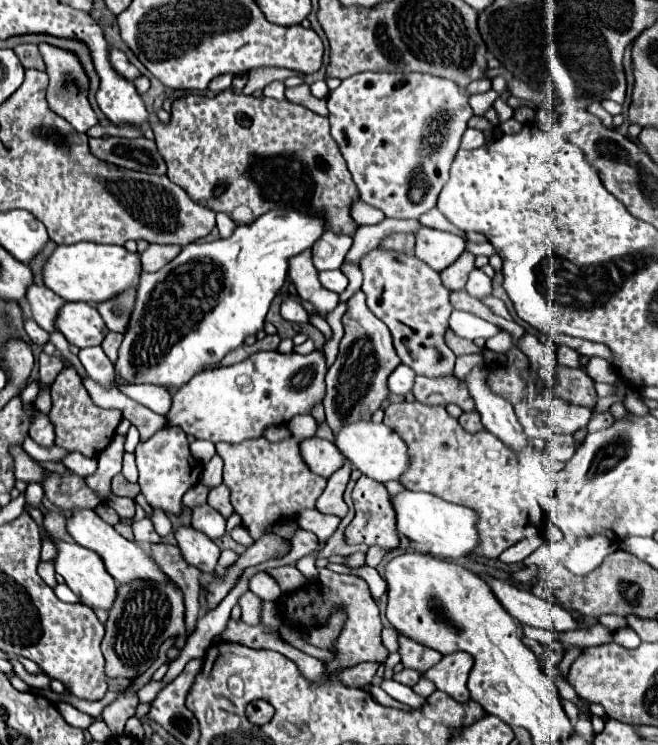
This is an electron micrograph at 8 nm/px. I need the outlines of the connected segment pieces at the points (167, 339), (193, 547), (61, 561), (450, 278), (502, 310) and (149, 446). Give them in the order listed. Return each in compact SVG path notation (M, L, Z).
M269 211L249 225L237 225L231 237L211 243L191 243L155 273L141 271L137 287L137 303L129 321L129 329L119 347L115 371L127 383L153 383L163 387L181 387L195 373L205 371L205 365L215 365L229 351L237 349L247 335L263 329L267 309L285 285L287 261L309 249L327 231L325 213L299 213L299 211Z
M185 525L175 531L175 539L183 559L189 565L199 567L203 573L215 571L219 559L219 547L205 533L193 529L191 525Z
M51 537L51 541L57 547L57 555L53 557L53 565L55 571L65 579L65 583L69 585L69 589L87 605L93 609L105 609L109 611L113 607L113 597L117 597L117 583L113 581L113 577L107 573L107 569L103 567L101 557L95 551L89 551L77 543L67 543L67 541L59 541L55 537Z
M463 253L449 269L441 271L441 283L445 285L445 289L449 289L451 293L453 293L453 291L461 291L461 289L465 287L467 273L475 267L473 261L475 261L475 255Z
M483 297L483 299L479 299L483 305L487 305L495 315L499 315L499 317L505 317L505 319L511 319L511 315L509 315L509 311L507 311L507 307L505 307L505 303L501 301L501 299L497 299L497 297Z
M181 427L159 429L149 441L137 445L135 455L137 455L137 467L139 467L139 487L147 503L179 515L181 497L185 495L187 489L191 489L199 481L203 473L203 465L195 461L189 451L185 431Z

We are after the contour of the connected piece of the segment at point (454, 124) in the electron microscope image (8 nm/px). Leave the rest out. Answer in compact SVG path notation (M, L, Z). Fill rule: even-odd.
M357 73L329 93L327 97L331 135L337 141L353 181L357 185L359 197L381 209L385 217L393 219L419 219L423 213L435 207L439 191L449 179L449 167L457 155L461 137L467 129L467 121L473 117L469 107L469 95L453 81L431 77L427 73ZM431 125L445 125L445 133L439 145L429 143Z

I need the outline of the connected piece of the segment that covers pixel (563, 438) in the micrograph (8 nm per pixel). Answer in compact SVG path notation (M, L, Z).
M551 435L547 439L547 449L549 455L553 455L557 461L569 461L575 453L575 441L573 435Z

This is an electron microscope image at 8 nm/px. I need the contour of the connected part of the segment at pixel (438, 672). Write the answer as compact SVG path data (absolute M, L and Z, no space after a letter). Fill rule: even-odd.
M459 651L459 653L443 655L441 661L433 665L429 671L425 671L423 675L431 679L439 691L451 695L459 703L467 703L469 701L467 679L471 667L473 667L473 659L469 657L469 653Z

